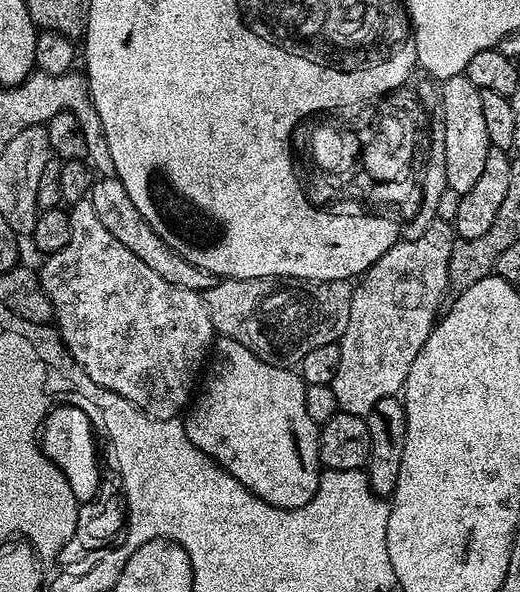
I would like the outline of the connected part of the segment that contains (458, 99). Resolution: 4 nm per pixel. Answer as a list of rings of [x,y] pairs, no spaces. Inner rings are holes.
[[[464,73],[444,80],[439,87],[441,121],[445,133],[446,185],[460,197],[474,188],[487,164],[491,144],[487,137],[487,121],[483,118],[481,92]]]

